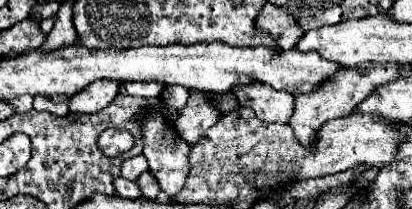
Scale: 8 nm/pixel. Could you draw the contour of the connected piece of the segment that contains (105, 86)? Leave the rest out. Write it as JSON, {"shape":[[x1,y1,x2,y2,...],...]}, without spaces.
{"shape":[[93,81,89,89,77,93,77,97,69,99,71,113,97,113,105,109,119,91,119,81]]}

